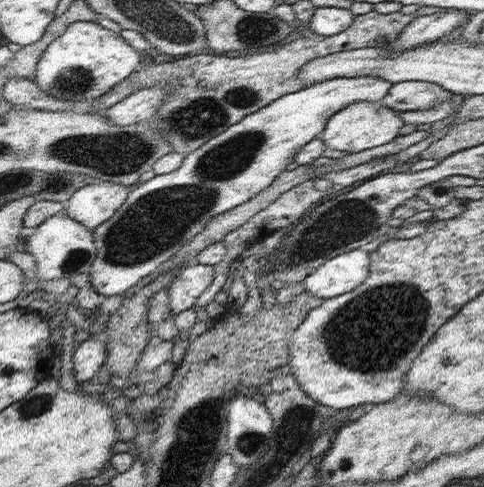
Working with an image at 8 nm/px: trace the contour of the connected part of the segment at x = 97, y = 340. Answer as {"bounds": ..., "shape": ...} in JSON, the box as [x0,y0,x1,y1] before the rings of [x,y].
{"bounds":[73,335,107,382],"shape":[[[92,335],[75,348],[73,371],[76,382],[91,380],[105,364],[107,352],[103,335]]]}

